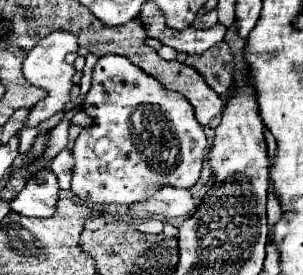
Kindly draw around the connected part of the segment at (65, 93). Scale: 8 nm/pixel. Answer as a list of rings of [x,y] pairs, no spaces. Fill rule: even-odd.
[[[54,31],[48,37],[44,37],[24,59],[24,77],[32,83],[38,85],[42,89],[48,91],[48,97],[38,101],[38,103],[30,110],[24,127],[35,127],[41,122],[50,119],[52,115],[66,111],[66,103],[70,101],[70,89],[74,87],[72,83],[72,75],[76,73],[76,69],[72,65],[68,65],[64,61],[66,53],[78,53],[78,37],[74,37],[68,31]]]

